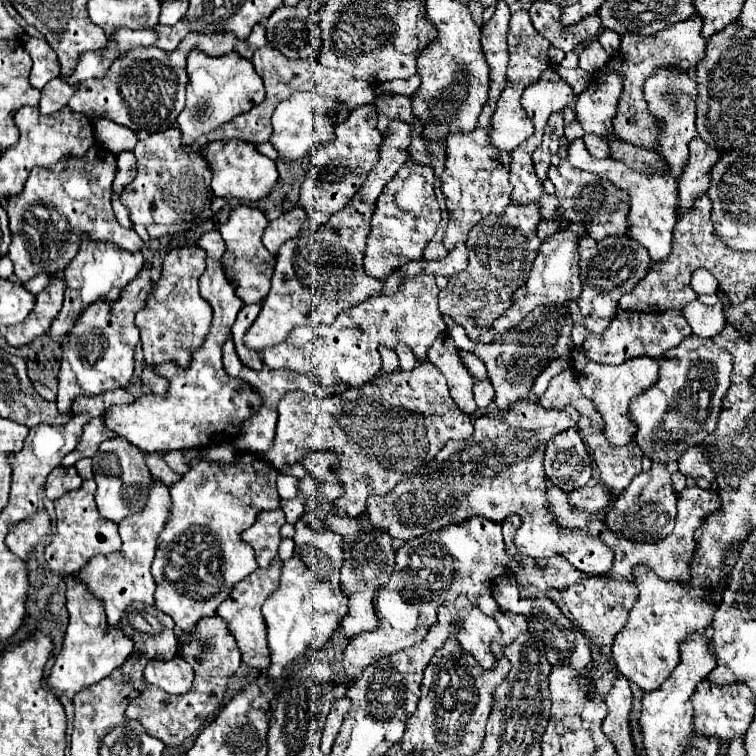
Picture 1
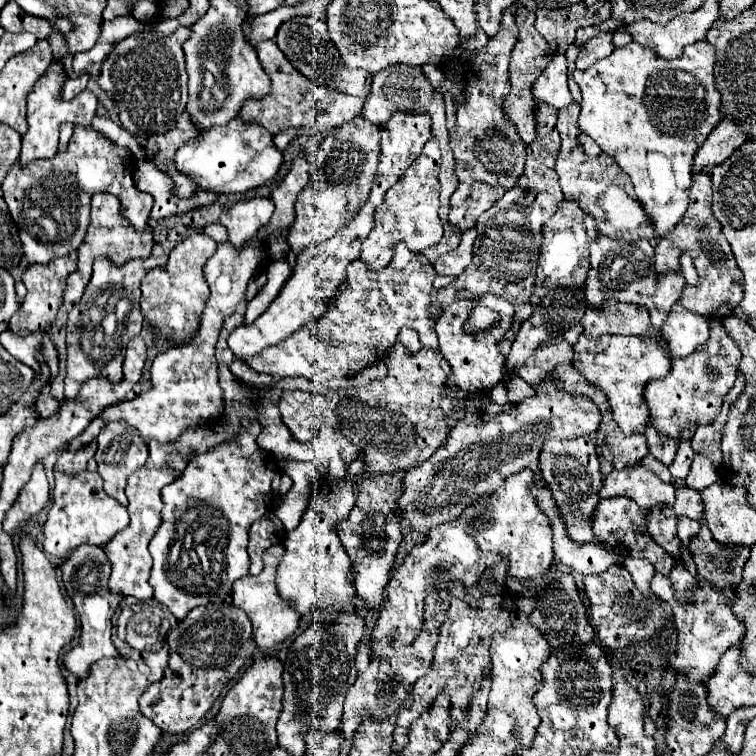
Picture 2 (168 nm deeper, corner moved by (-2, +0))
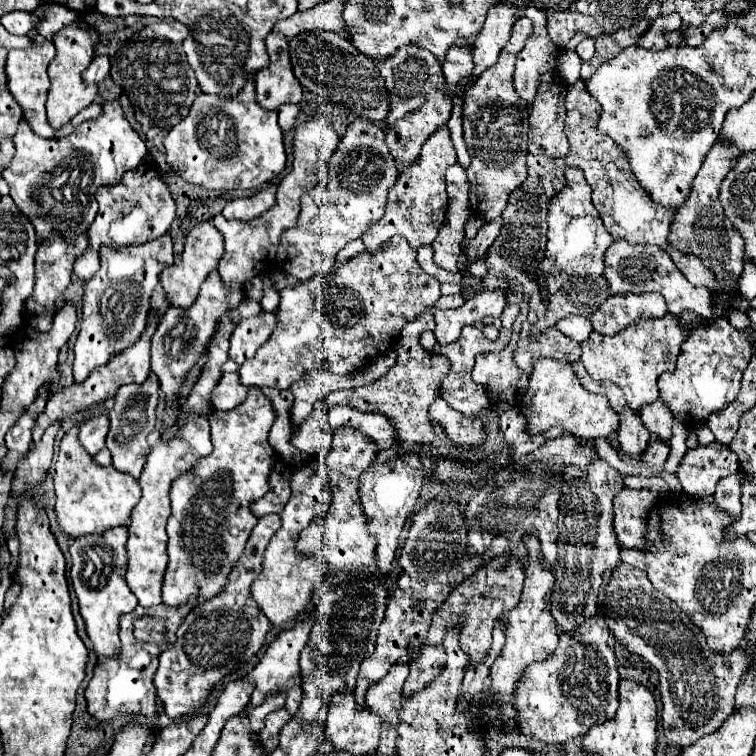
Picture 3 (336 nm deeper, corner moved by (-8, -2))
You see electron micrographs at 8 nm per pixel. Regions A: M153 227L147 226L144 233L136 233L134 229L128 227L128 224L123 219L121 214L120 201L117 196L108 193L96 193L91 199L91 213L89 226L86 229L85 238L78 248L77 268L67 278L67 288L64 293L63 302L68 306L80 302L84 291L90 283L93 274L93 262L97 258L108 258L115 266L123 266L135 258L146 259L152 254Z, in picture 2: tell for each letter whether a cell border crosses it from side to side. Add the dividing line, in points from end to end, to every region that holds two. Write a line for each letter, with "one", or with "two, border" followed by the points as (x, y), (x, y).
A: one

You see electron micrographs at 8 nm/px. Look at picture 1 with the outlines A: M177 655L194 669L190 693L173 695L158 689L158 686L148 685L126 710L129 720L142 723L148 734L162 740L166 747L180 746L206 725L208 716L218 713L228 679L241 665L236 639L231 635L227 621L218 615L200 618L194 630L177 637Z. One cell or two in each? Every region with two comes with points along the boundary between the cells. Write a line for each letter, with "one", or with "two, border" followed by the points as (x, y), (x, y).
A: one

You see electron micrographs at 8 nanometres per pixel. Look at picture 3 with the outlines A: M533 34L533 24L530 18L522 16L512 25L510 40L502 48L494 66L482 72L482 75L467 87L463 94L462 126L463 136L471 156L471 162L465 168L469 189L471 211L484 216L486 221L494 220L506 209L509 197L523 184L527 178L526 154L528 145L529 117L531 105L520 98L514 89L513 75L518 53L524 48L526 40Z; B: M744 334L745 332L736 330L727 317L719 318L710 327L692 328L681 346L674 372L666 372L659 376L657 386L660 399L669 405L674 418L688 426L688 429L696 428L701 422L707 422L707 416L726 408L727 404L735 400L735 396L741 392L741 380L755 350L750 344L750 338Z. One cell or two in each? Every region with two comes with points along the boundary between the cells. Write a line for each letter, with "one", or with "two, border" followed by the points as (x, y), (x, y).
A: one
B: one

